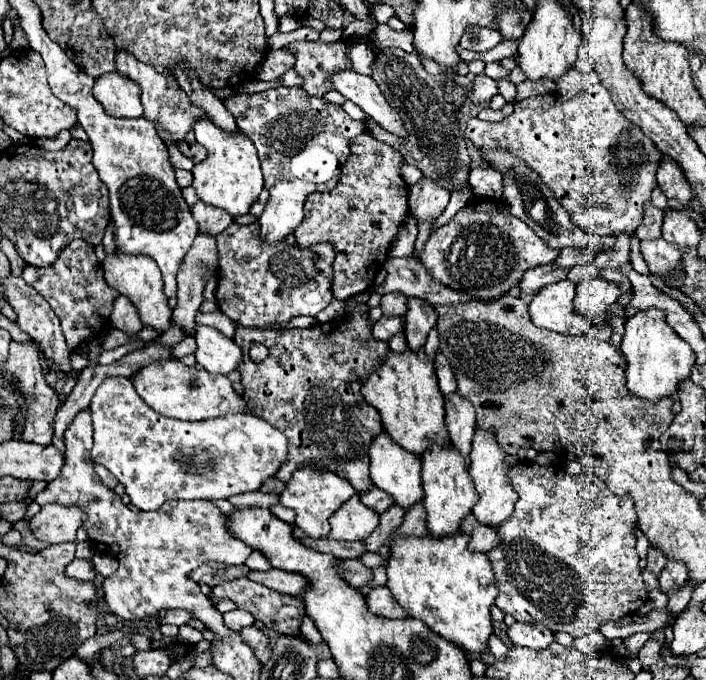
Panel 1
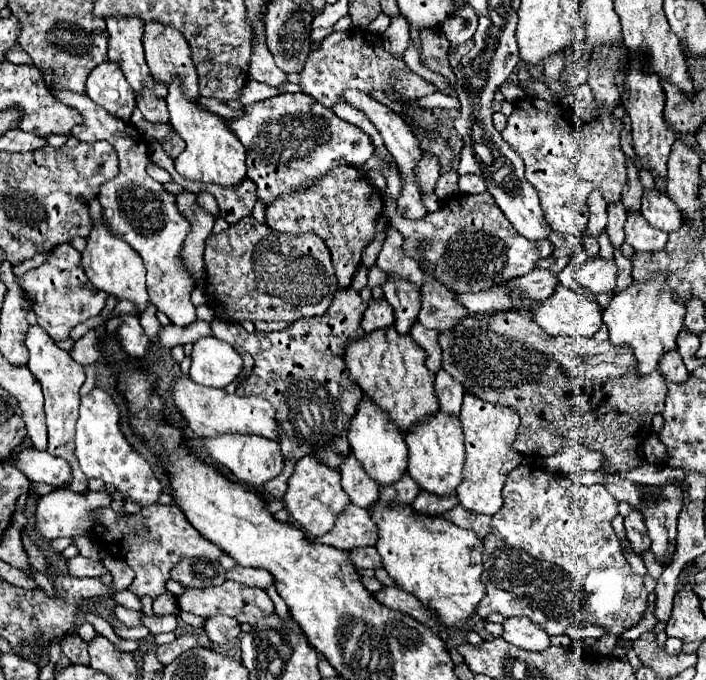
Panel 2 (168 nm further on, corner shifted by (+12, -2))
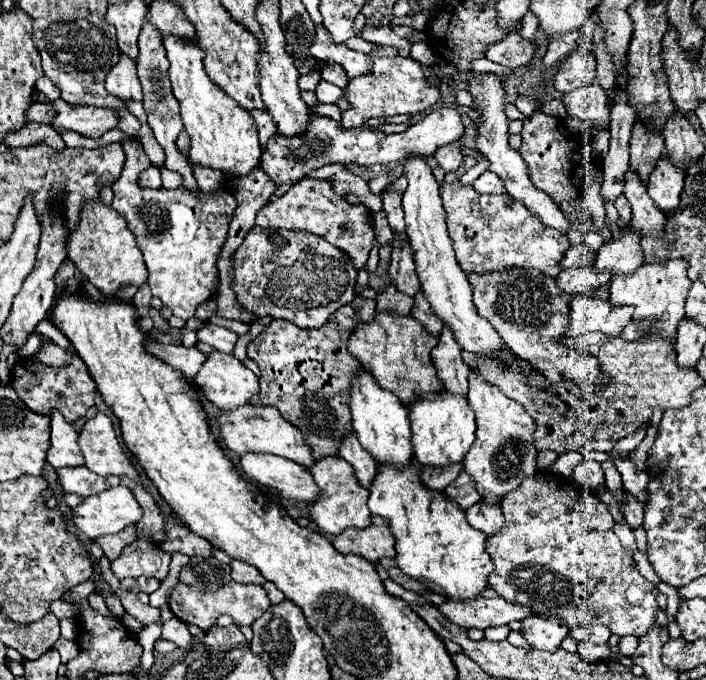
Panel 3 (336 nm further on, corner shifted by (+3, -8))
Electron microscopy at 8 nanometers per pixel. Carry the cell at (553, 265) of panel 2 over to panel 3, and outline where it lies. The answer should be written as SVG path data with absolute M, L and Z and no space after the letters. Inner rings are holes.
M581 242L577 246L571 246L567 252L565 252L565 258L561 262L563 268L575 268L575 266L593 266L595 264L595 254L593 250Z

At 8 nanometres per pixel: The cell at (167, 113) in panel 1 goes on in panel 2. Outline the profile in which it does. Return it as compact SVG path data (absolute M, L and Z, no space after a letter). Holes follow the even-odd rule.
M106 18L108 38L108 60L118 64L124 72L128 84L136 94L140 94L144 82L150 78L144 50L142 50L142 34L144 24L140 18Z

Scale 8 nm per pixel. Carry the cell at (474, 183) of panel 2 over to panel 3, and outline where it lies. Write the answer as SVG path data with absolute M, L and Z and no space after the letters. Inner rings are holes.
M483 172L475 182L473 182L473 188L479 192L479 194L501 194L505 192L505 186L501 184L501 180L497 178L497 174L493 172Z

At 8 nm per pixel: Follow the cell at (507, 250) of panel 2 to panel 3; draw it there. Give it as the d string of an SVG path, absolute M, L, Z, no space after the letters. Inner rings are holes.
M459 180L445 182L441 186L441 198L447 212L447 232L453 240L457 262L463 272L491 272L511 266L537 268L553 278L559 276L561 260L571 246L563 232L545 228L541 220L509 194L477 194L473 186L465 186Z

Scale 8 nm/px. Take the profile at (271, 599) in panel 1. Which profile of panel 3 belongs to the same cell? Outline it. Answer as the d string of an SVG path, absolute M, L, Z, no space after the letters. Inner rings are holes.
M229 582L225 584L223 588L215 590L215 592L209 592L209 590L199 590L199 588L193 588L193 586L187 586L187 584L177 584L169 596L169 608L171 612L187 622L187 624L195 624L199 626L201 630L209 630L215 620L221 616L221 614L229 614L233 616L235 624L237 626L251 626L267 608L271 606L263 586L257 586L257 584L237 584L237 582Z

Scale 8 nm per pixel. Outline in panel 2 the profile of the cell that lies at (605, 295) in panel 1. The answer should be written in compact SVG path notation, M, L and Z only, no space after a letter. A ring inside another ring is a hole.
M600 256L596 260L586 260L586 264L578 270L578 282L584 290L594 294L612 292L616 284L614 260L602 260Z

